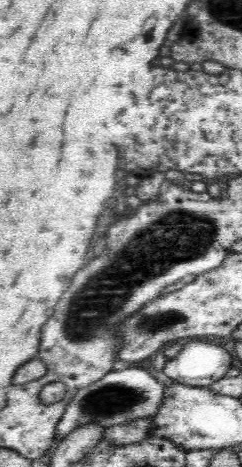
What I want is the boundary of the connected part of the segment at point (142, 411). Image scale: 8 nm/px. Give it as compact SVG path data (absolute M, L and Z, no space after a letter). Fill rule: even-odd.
M128 365L114 368L100 380L76 392L57 424L57 441L59 443L68 438L68 433L88 423L98 423L106 430L115 424L133 425L138 418L142 420L141 418L150 416L150 420L153 420L161 407L164 393L165 385L146 369Z

